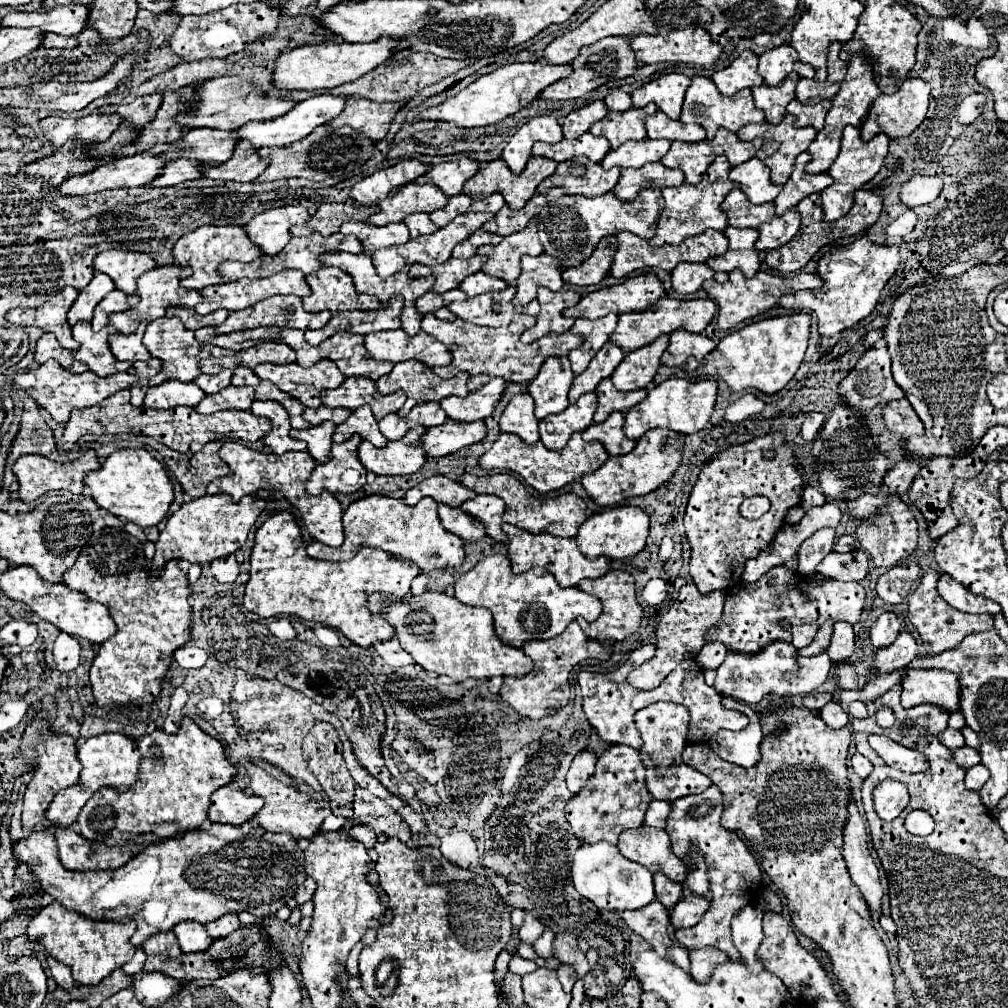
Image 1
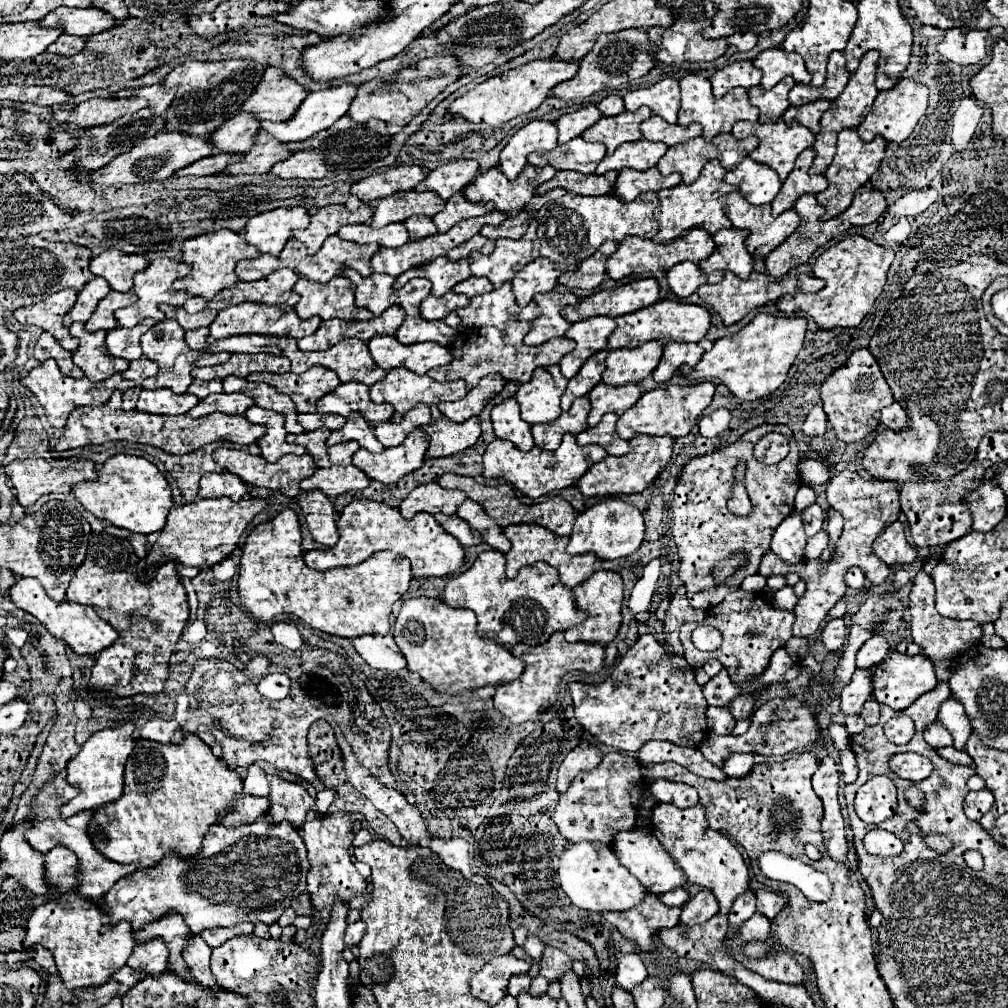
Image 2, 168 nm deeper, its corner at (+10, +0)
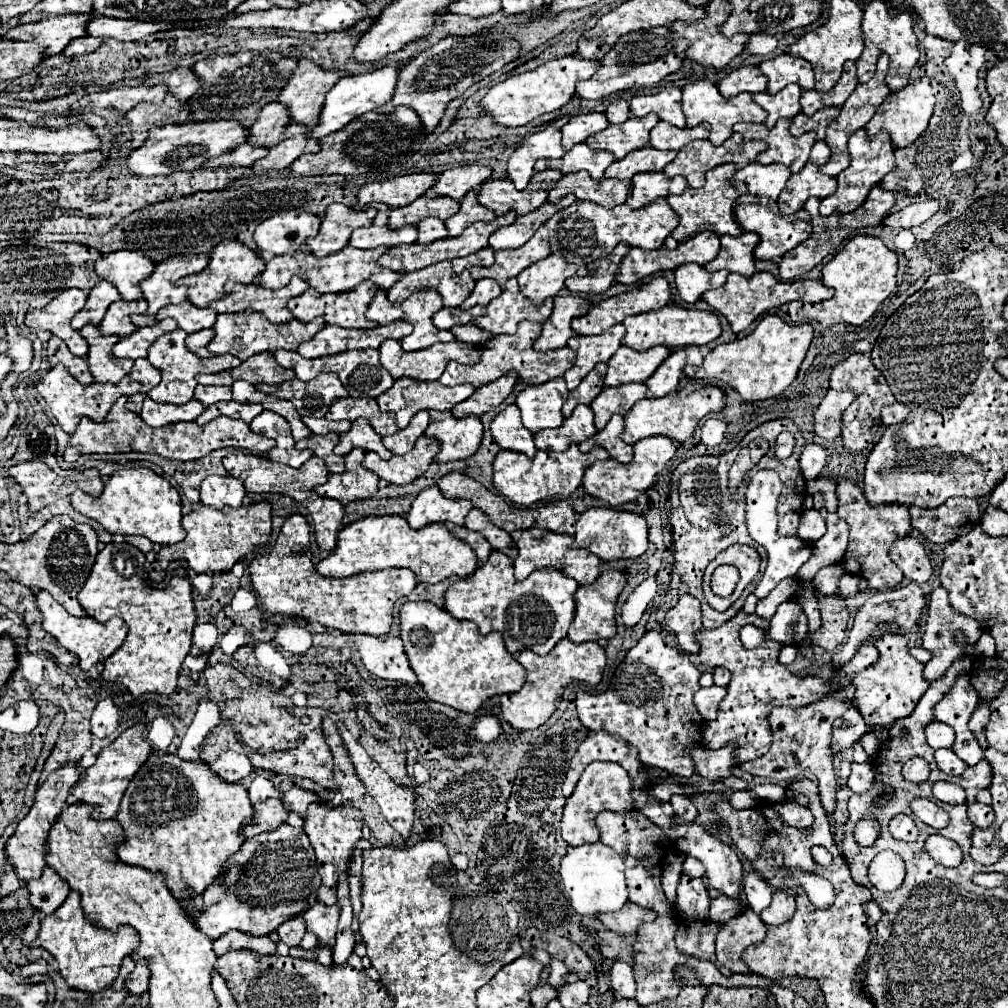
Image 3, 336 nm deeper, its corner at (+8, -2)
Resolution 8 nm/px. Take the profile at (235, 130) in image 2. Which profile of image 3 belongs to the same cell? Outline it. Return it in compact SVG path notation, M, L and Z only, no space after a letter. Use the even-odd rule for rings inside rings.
M268 103L264 109L260 109L256 123L250 127L248 143L274 147L278 141L282 141L284 129L290 123L290 113L286 113L286 107L282 103Z

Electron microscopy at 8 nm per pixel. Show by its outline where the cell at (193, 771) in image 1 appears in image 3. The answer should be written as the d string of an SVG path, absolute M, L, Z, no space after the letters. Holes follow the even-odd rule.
M150 755L130 781L116 815L126 833L118 857L128 865L164 873L170 893L184 901L184 907L192 907L194 919L204 911L204 891L220 881L226 861L246 841L240 831L252 813L246 787L222 781L206 763L184 761L178 755Z

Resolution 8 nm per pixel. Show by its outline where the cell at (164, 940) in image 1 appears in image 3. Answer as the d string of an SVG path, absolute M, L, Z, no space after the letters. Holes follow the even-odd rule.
M142 959L136 963L134 971L126 977L124 987L134 993L134 995L142 995L148 991L148 979L150 979L150 969L148 969L148 961Z

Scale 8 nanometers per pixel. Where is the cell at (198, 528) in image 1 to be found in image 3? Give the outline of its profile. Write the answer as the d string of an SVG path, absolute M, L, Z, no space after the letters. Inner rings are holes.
M268 501L242 505L238 509L214 509L200 505L196 511L184 515L182 527L186 529L186 539L178 545L164 547L160 551L158 561L174 561L174 559L186 559L188 567L196 573L224 573L234 567L244 555L254 551L256 547L268 545L270 533L272 533L272 507Z

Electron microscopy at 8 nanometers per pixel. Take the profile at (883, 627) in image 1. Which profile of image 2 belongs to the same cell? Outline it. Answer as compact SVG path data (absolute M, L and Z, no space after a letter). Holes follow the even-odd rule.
M882 633L872 635L858 651L856 655L856 665L858 667L870 667L870 665L878 665L886 655L888 655L888 641L884 639Z

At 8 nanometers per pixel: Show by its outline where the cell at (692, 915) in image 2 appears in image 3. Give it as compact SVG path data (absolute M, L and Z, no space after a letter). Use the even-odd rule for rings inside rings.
M718 895L712 899L712 905L710 905L710 919L712 921L730 921L732 917L740 915L744 911L742 907L742 901L734 901L732 897L726 897L726 895Z

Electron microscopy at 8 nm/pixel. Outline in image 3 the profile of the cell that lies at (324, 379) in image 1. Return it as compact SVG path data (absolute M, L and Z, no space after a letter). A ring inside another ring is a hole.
M322 373L310 383L292 379L280 385L256 385L256 389L292 401L302 417L324 417L332 401L348 397L336 373Z

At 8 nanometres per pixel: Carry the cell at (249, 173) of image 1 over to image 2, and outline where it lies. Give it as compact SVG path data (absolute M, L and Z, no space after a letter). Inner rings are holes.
M264 131L256 133L256 139L254 139L254 145L250 151L242 153L240 161L238 163L232 163L224 169L226 175L252 175L252 173L268 173L270 167L278 161L284 161L290 153L290 149L268 137Z

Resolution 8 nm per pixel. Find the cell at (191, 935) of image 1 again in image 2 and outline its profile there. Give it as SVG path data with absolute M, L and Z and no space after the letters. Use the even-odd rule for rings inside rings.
M192 935L192 943L188 943L190 947L184 949L184 961L188 963L192 975L196 977L196 981L204 987L214 987L218 989L220 985L214 981L208 965L210 965L210 953L212 949L204 943L204 939L200 935Z

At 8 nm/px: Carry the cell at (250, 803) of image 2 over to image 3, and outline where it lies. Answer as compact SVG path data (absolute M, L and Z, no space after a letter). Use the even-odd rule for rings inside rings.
M266 799L254 803L254 817L252 823L244 827L244 837L256 837L264 831L274 831L278 825L286 823L288 811L282 805L282 799Z

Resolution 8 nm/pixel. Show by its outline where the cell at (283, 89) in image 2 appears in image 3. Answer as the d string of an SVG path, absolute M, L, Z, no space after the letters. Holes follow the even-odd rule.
M300 59L298 69L280 93L280 103L288 107L294 123L314 127L318 125L326 93L346 75L348 73L318 69L318 65L312 65L308 59Z

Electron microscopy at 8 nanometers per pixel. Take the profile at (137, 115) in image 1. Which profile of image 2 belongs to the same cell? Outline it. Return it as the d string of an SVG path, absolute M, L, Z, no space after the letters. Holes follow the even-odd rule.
M152 85L152 87L144 87L134 91L134 97L144 97L148 99L148 107L154 115L164 115L164 111L168 109L168 105L172 103L174 91L164 89L162 85Z

